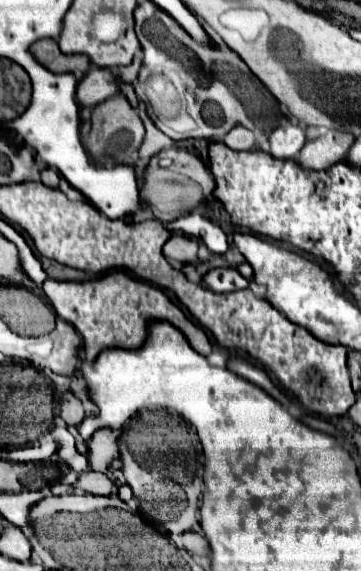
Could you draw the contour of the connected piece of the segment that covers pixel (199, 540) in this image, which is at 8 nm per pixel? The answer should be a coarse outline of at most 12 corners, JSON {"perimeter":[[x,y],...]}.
{"perimeter":[[183,533],[183,547],[191,555],[209,555],[207,539]]}

